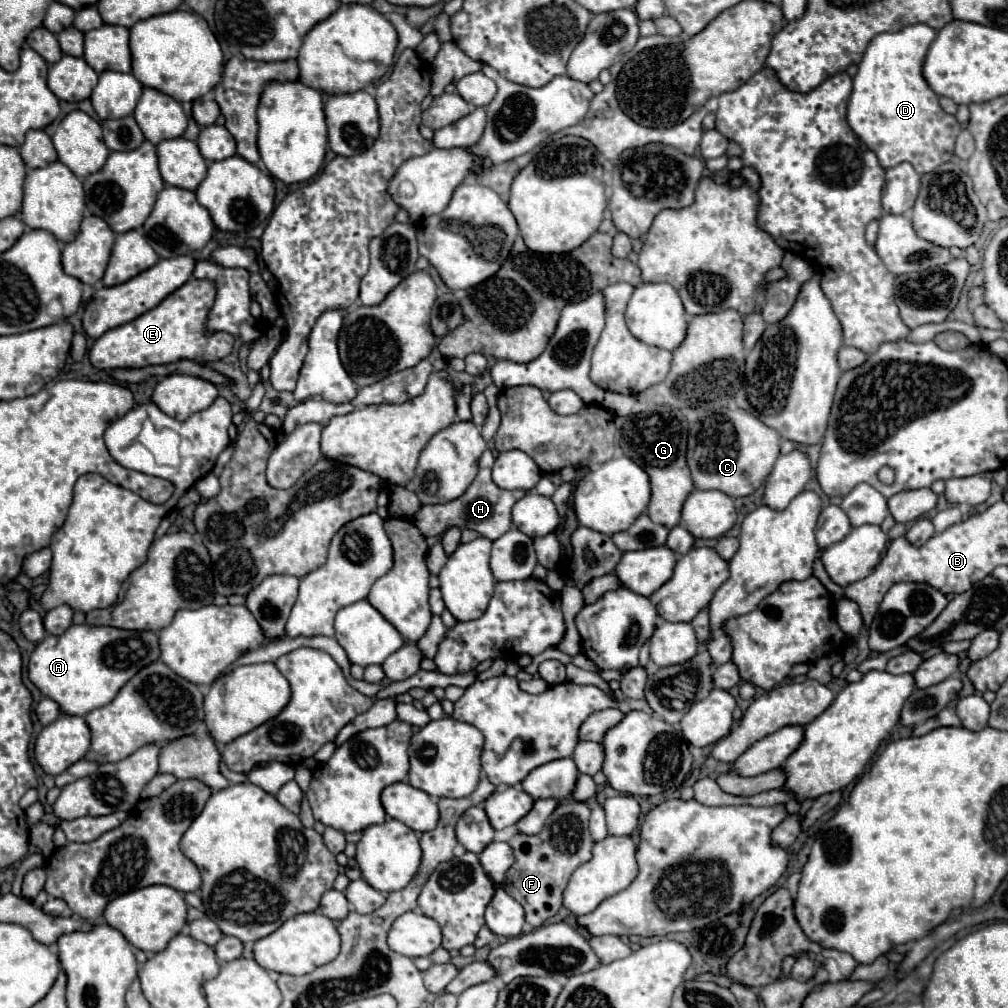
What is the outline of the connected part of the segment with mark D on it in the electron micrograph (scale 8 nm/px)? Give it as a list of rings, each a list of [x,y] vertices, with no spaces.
[[[913,24],[893,34],[879,34],[867,46],[853,78],[847,122],[861,142],[875,152],[879,166],[885,170],[909,162],[919,174],[927,174],[953,158],[953,144],[961,132],[961,124],[955,116],[941,110],[939,96],[921,74],[933,38],[935,30],[927,24]]]

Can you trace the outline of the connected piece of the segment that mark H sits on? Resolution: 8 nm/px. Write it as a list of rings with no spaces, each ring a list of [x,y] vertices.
[[[485,450],[479,460],[479,474],[463,496],[447,504],[427,504],[427,506],[421,506],[419,512],[415,512],[413,516],[415,526],[425,538],[433,538],[433,536],[437,538],[449,528],[459,528],[459,530],[475,530],[489,540],[497,540],[501,534],[505,534],[511,528],[511,508],[527,492],[525,490],[501,490],[499,486],[495,486],[491,480],[493,460],[495,458],[491,450]]]

